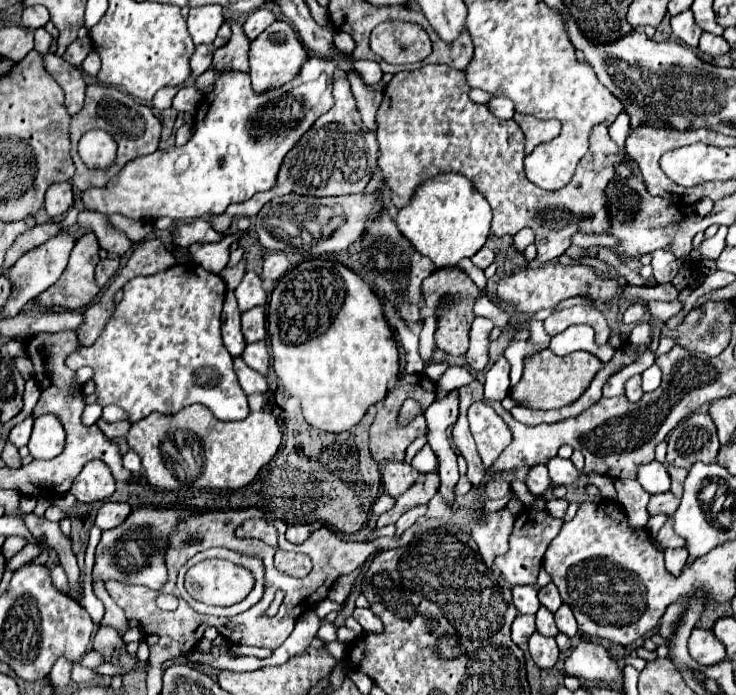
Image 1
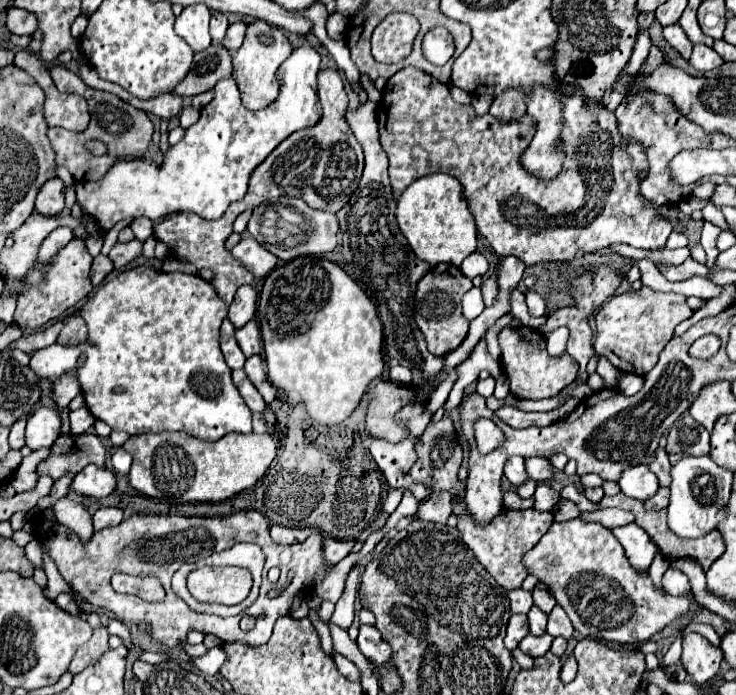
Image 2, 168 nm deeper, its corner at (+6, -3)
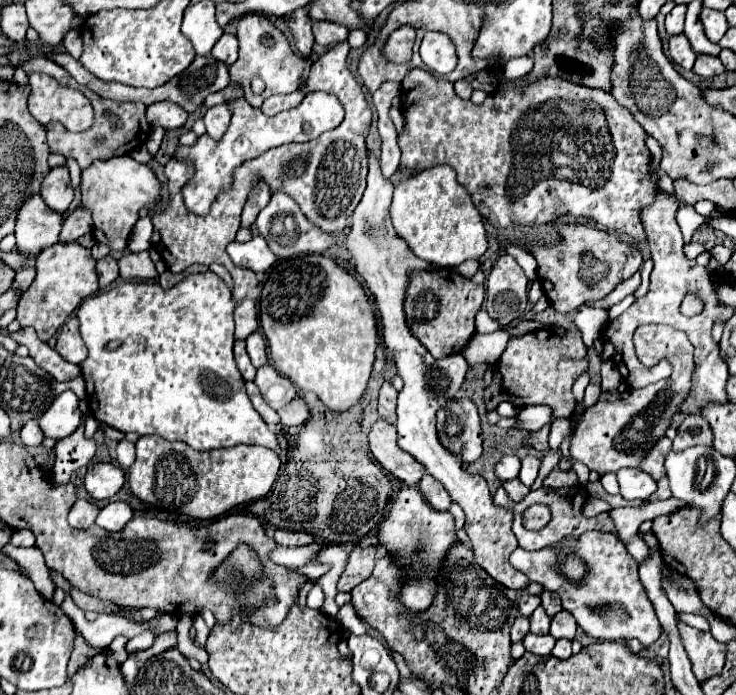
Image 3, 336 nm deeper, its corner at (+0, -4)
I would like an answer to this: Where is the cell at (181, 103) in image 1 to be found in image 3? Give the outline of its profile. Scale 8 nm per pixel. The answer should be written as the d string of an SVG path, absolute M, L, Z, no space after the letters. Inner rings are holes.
M159 101L147 107L147 121L163 129L177 129L185 123L187 111L173 101Z

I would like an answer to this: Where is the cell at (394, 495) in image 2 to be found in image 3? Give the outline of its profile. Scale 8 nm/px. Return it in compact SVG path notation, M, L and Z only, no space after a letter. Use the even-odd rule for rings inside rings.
M425 475L419 483L417 483L421 495L425 497L425 501L437 509L437 511L447 511L451 505L451 497L449 493L443 489L443 485L439 485L439 481L435 481L431 475Z

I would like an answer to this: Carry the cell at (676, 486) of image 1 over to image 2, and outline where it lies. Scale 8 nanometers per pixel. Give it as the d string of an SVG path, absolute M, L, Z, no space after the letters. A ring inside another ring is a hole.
M657 448L657 452L653 454L653 460L649 464L649 470L657 476L659 486L669 486L671 484L671 476L669 476L671 464L669 464L669 458L667 458L665 448Z

